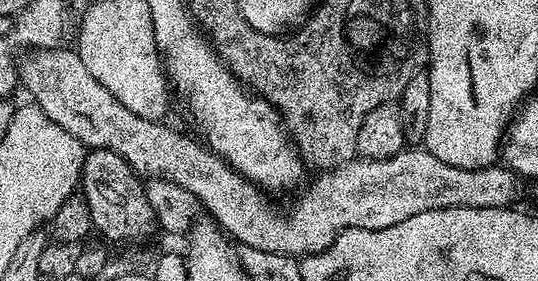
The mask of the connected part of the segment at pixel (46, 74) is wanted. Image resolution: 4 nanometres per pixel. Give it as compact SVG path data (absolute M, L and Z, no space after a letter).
M58 45L52 49L30 50L24 56L19 71L24 78L26 75L29 79L38 79L38 83L33 83L29 87L30 93L33 94L32 102L41 107L43 113L47 113L51 121L55 121L55 125L67 129L67 133L71 133L71 137L75 137L87 149L111 149L119 153L119 157L127 160L142 176L153 175L149 177L187 189L187 193L195 196L204 210L206 207L213 214L212 222L241 247L263 249L267 253L294 257L317 255L328 249L337 240L337 236L342 235L347 229L391 229L391 225L399 225L399 221L407 221L407 217L415 217L415 213L427 213L431 209L513 207L521 195L522 176L504 165L459 169L455 165L447 165L447 161L439 161L439 157L424 149L403 149L390 159L356 157L357 159L351 160L350 163L342 162L332 169L325 169L309 188L306 186L296 196L298 199L294 201L293 208L286 215L280 215L265 200L268 199L266 192L254 185L251 180L244 179L225 160L214 155L204 142L198 141L192 134L184 135L183 132L168 127L168 122L135 117L135 113L131 113L127 105L123 105L114 95L107 93L107 89L103 89L103 85L99 85L99 81L95 81L95 77L87 73L87 65L83 65L76 50L69 48L68 51L65 45Z

